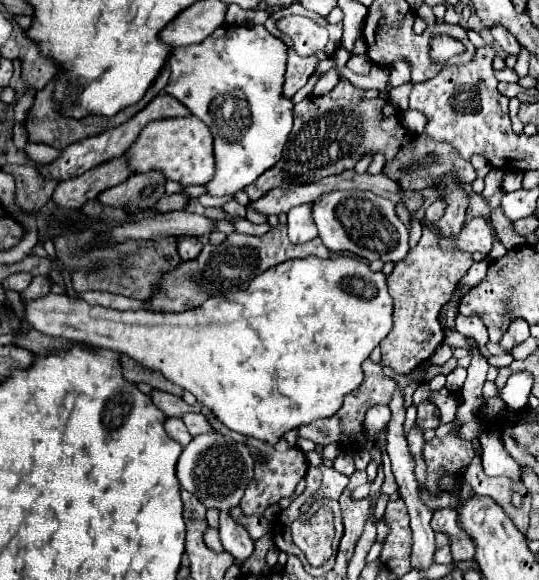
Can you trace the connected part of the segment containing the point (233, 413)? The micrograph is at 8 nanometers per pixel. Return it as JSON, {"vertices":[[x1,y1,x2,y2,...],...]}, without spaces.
{"vertices":[[308,256,286,260,262,272,242,292,214,296,200,308,180,314,148,310,118,312,50,292,24,302,24,314,20,318,42,334,108,348,152,370,160,370,172,384,192,392,228,430,274,444,302,424,334,416,344,396,362,384,362,362,392,328,392,296,386,288,386,276,372,272,368,264,356,258,336,256,322,260]]}

